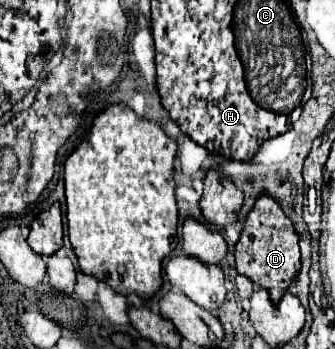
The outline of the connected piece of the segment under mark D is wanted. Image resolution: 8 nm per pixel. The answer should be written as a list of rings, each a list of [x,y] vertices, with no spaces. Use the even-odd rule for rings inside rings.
[[[263,195],[251,209],[241,239],[235,245],[235,267],[239,275],[245,275],[257,287],[267,289],[273,305],[277,305],[285,291],[289,289],[289,285],[297,281],[301,267],[299,237],[293,229],[293,223],[285,217],[283,209],[275,203],[275,199]]]

